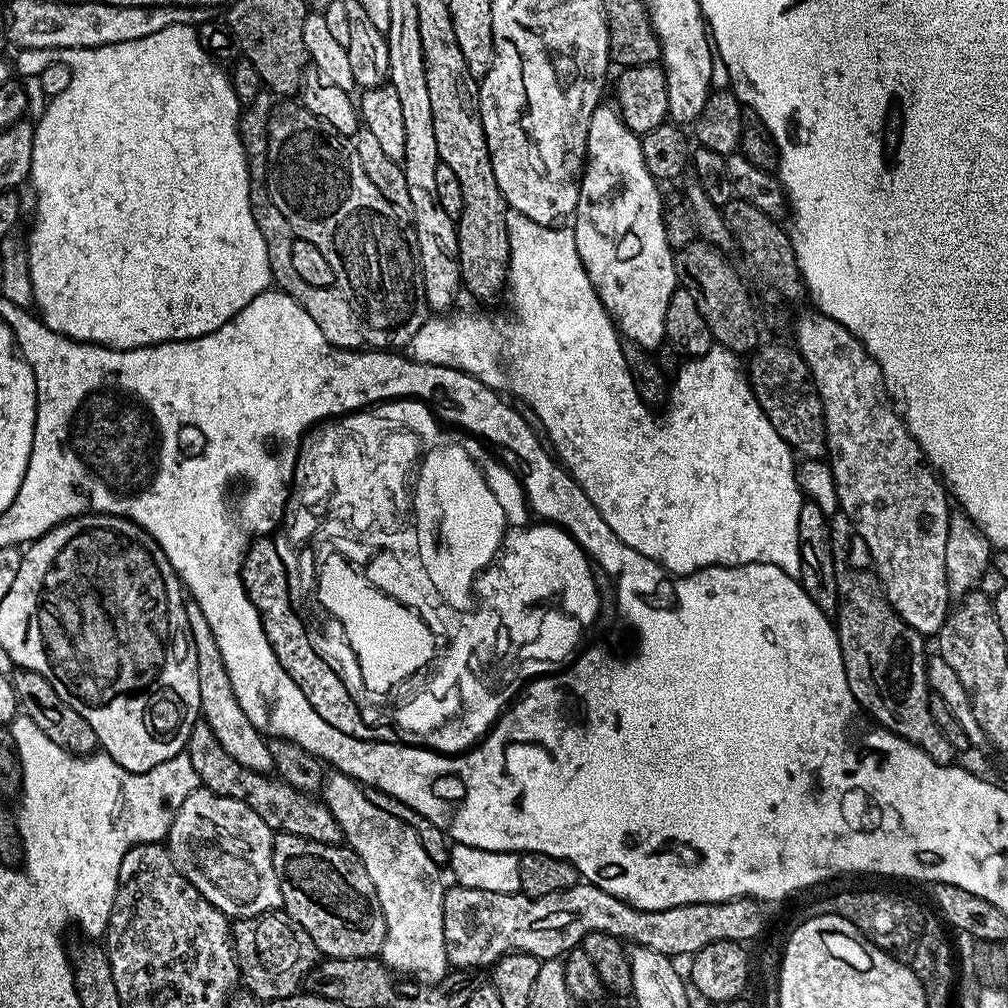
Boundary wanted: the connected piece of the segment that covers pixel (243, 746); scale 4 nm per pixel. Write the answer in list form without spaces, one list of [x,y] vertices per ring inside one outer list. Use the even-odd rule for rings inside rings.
[[[193,599],[185,603],[184,609],[188,619],[192,655],[198,670],[203,723],[214,730],[214,738],[218,738],[222,750],[226,750],[226,754],[230,754],[234,762],[242,762],[242,766],[255,772],[271,773],[273,767],[268,740],[253,726],[250,718],[242,714],[242,706],[238,706],[238,698],[234,698],[234,686],[230,686],[230,674],[226,674],[226,664],[222,662],[222,654],[218,650],[218,642],[214,642],[214,630],[210,630],[210,622],[206,622],[206,614],[202,614],[198,602]]]

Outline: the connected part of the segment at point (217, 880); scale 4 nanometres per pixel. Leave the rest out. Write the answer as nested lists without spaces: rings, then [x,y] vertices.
[[[203,786],[195,788],[182,802],[174,814],[172,825],[166,837],[168,853],[176,862],[179,870],[187,880],[210,902],[229,918],[247,918],[262,916],[266,912],[277,911],[282,905],[282,890],[274,874],[272,861],[272,841],[274,833],[246,802],[234,798],[219,796]]]

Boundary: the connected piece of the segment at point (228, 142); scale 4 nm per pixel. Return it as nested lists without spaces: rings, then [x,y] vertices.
[[[175,24],[166,30],[158,30],[158,34],[150,34],[150,38],[138,38],[134,42],[118,42],[101,48],[73,48],[63,53],[62,59],[72,69],[70,86],[62,90],[62,94],[51,97],[47,101],[48,109],[35,121],[34,158],[32,159],[32,175],[30,185],[36,195],[36,221],[32,224],[32,233],[27,233],[28,261],[30,262],[30,286],[34,286],[32,304],[38,309],[42,323],[50,330],[62,334],[71,340],[81,340],[83,344],[101,344],[104,348],[130,350],[131,348],[149,348],[151,344],[170,344],[173,340],[193,340],[199,336],[218,330],[226,322],[234,319],[241,310],[258,294],[269,291],[273,287],[270,266],[266,258],[266,242],[262,242],[262,234],[258,230],[258,222],[254,222],[254,214],[250,210],[250,182],[248,181],[248,155],[244,153],[244,144],[240,140],[240,114],[242,105],[232,85],[229,73],[224,72],[219,63],[208,55],[208,51],[200,45],[199,31],[191,24]]]

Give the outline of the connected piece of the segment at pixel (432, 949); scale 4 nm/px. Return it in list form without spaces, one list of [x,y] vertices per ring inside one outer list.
[[[333,771],[322,785],[322,800],[334,814],[347,847],[355,852],[362,862],[366,874],[370,874],[370,882],[374,882],[374,890],[378,894],[378,902],[382,906],[382,914],[386,922],[386,938],[379,954],[387,968],[393,972],[425,984],[436,984],[450,971],[446,942],[444,941],[444,893],[446,884],[440,881],[441,865],[434,863],[430,854],[422,850],[422,842],[418,842],[418,834],[410,830],[394,814],[386,814],[386,810],[378,810],[370,798],[366,798],[364,788],[349,776]]]

